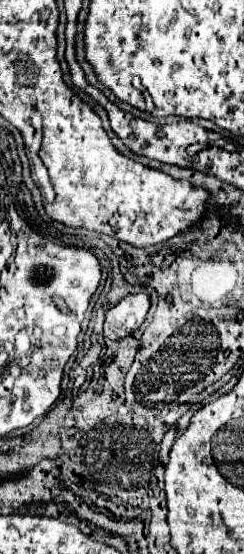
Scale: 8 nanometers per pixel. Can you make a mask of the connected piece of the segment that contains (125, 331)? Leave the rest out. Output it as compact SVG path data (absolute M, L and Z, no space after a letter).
M132 294L120 300L114 308L106 312L104 322L104 336L108 340L120 340L130 336L140 324L144 322L146 314L150 310L150 298L148 294Z

